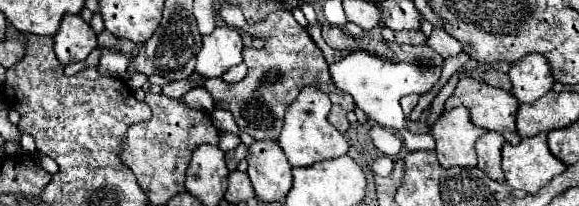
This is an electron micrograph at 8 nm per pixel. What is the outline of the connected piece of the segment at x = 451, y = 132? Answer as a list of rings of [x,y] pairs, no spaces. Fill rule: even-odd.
[[[458,106],[450,112],[444,112],[430,132],[436,140],[438,160],[444,168],[450,168],[450,166],[474,168],[476,166],[474,144],[486,130],[470,122],[468,108]]]

